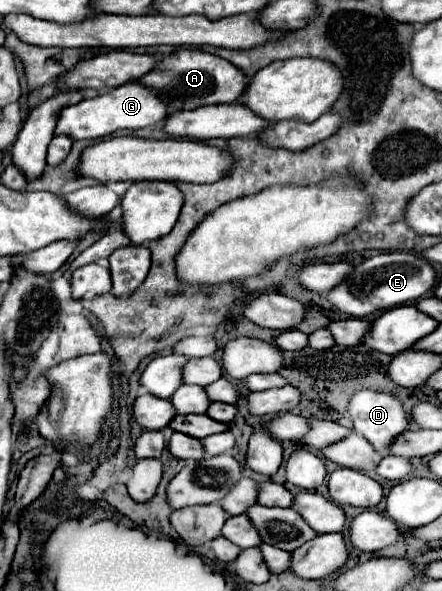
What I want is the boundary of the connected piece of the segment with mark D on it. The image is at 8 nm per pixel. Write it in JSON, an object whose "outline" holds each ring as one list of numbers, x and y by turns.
{"outline":[[359,390,351,396,347,412,353,418,355,432,365,436,377,452,385,452,397,434,409,430,409,418,403,404,391,394]]}

